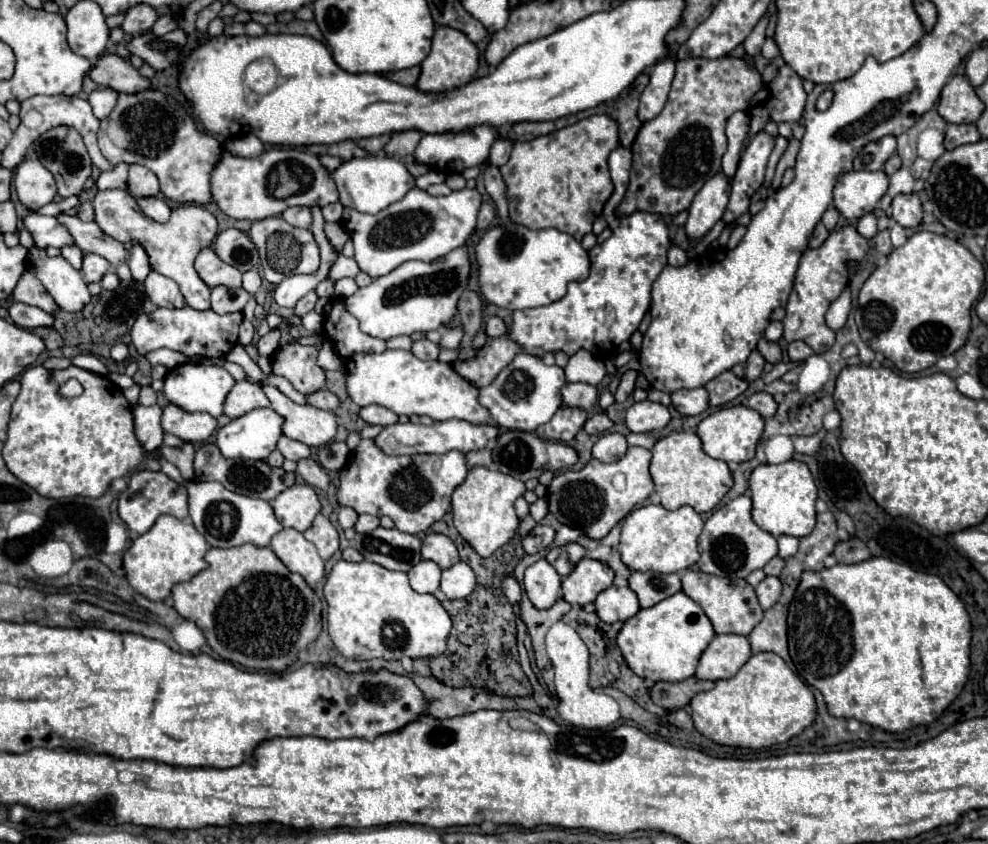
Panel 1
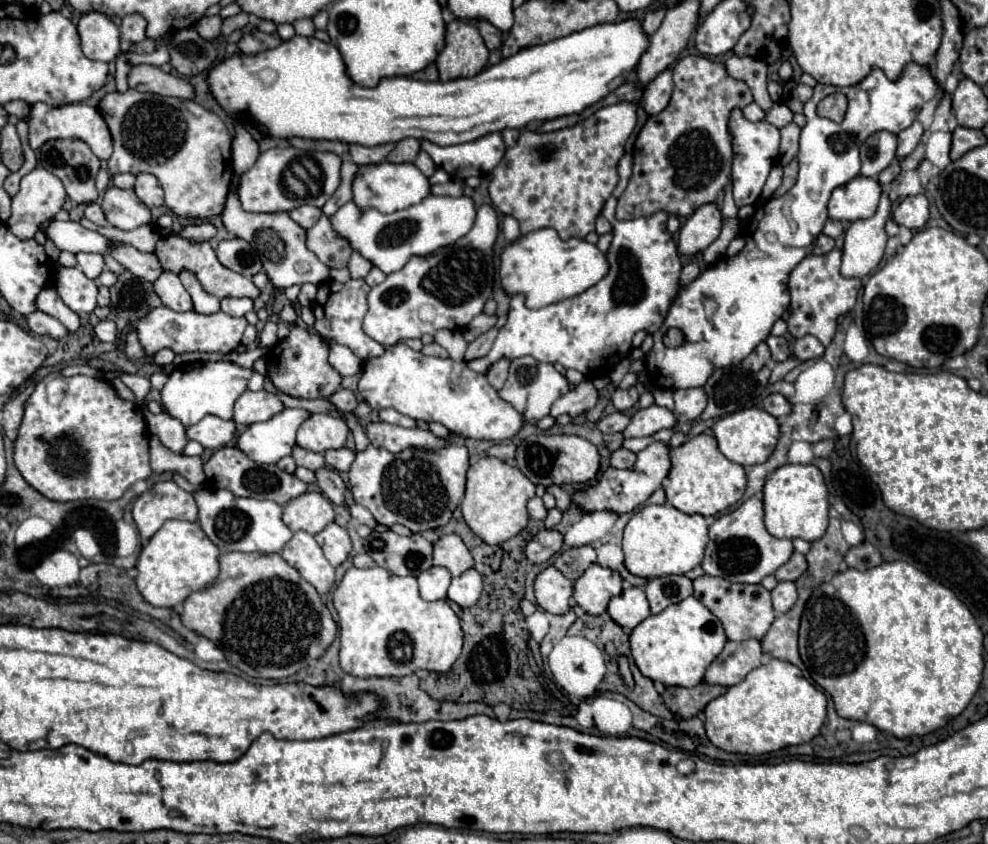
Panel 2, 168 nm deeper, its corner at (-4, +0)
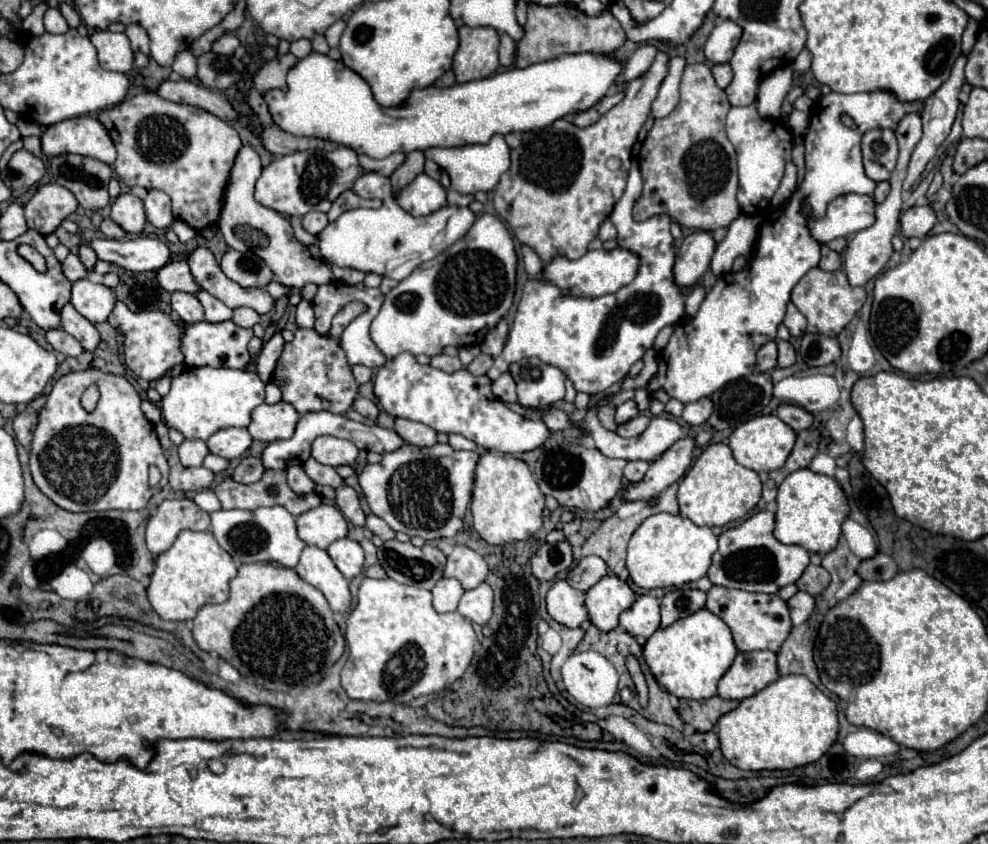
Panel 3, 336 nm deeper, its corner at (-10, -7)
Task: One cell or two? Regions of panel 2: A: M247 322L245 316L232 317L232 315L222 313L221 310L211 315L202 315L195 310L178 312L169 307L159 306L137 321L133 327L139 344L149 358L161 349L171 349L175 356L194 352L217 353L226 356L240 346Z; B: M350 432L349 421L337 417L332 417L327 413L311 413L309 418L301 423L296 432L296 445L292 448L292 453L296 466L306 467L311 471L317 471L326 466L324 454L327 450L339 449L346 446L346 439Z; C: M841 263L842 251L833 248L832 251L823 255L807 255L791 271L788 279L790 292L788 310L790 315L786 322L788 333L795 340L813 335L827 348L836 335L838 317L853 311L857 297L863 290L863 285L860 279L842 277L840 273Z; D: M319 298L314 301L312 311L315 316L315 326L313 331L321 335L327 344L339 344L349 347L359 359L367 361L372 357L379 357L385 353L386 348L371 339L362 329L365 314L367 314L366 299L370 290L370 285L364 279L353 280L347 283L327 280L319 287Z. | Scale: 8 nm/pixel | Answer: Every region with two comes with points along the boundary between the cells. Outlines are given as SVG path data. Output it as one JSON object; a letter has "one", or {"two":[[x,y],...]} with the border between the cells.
{"A":"one","B":{"two":[[296,445],[299,444],[323,454]]},"C":"one","D":"one"}

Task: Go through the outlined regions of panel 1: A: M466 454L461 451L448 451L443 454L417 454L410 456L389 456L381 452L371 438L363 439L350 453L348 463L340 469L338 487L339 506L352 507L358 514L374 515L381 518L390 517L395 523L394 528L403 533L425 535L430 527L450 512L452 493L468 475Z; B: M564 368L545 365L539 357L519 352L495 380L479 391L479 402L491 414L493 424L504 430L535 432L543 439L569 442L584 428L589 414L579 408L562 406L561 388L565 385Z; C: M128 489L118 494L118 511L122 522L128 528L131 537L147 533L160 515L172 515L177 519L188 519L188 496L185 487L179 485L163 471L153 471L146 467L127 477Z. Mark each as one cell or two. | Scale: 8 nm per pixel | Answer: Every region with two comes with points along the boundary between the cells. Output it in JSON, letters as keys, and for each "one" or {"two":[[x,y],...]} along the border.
{"A":"one","B":{"two":[[561,405],[547,422],[540,424],[533,431]]},"C":"one"}

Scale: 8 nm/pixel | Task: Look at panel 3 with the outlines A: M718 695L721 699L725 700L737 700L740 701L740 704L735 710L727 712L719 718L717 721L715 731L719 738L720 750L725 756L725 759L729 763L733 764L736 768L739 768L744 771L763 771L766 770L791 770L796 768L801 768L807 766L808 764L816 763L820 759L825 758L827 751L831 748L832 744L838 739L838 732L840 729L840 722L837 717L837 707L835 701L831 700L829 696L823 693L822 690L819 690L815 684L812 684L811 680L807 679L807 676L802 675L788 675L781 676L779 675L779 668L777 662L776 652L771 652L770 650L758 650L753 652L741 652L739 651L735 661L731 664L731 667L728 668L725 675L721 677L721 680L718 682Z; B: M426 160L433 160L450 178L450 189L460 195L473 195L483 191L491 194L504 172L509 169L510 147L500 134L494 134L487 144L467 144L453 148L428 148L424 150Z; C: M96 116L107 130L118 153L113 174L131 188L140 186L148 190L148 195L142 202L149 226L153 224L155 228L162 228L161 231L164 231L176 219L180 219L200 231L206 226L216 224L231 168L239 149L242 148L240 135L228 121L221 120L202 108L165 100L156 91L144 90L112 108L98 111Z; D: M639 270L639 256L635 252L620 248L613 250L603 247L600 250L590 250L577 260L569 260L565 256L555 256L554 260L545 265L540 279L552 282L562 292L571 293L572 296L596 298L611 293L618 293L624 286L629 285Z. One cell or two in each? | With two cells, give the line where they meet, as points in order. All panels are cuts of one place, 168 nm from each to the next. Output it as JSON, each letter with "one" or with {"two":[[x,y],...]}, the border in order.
{"A":{"two":[[779,675],[766,686],[740,701]]},"B":"one","C":{"two":[[148,190],[151,188],[162,190],[168,196],[171,203],[172,216],[175,219]]},"D":"one"}

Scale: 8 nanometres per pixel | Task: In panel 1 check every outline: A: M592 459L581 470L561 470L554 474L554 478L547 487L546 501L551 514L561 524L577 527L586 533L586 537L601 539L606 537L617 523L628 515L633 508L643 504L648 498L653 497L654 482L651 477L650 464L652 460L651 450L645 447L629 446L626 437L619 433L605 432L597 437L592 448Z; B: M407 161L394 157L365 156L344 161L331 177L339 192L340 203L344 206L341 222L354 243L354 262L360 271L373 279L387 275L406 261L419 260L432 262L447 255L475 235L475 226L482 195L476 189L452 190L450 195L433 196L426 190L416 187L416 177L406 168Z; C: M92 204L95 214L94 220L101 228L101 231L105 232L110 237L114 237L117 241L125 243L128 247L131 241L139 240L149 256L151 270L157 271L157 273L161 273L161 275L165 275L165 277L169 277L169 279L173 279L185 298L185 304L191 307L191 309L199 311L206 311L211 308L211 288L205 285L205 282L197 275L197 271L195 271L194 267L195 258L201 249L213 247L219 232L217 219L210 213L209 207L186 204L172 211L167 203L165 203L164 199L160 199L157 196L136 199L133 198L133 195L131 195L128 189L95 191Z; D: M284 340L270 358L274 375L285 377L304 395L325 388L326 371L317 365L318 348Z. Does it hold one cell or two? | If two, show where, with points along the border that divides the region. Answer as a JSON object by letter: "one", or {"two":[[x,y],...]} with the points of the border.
{"A":{"two":[[630,446],[623,456],[612,462],[603,462],[593,458]]},"B":{"two":[[415,186],[399,200],[375,213],[361,212],[350,207],[344,208]]},"C":{"two":[[136,199],[135,201],[142,212],[158,222],[166,221],[172,211]]},"D":"one"}

